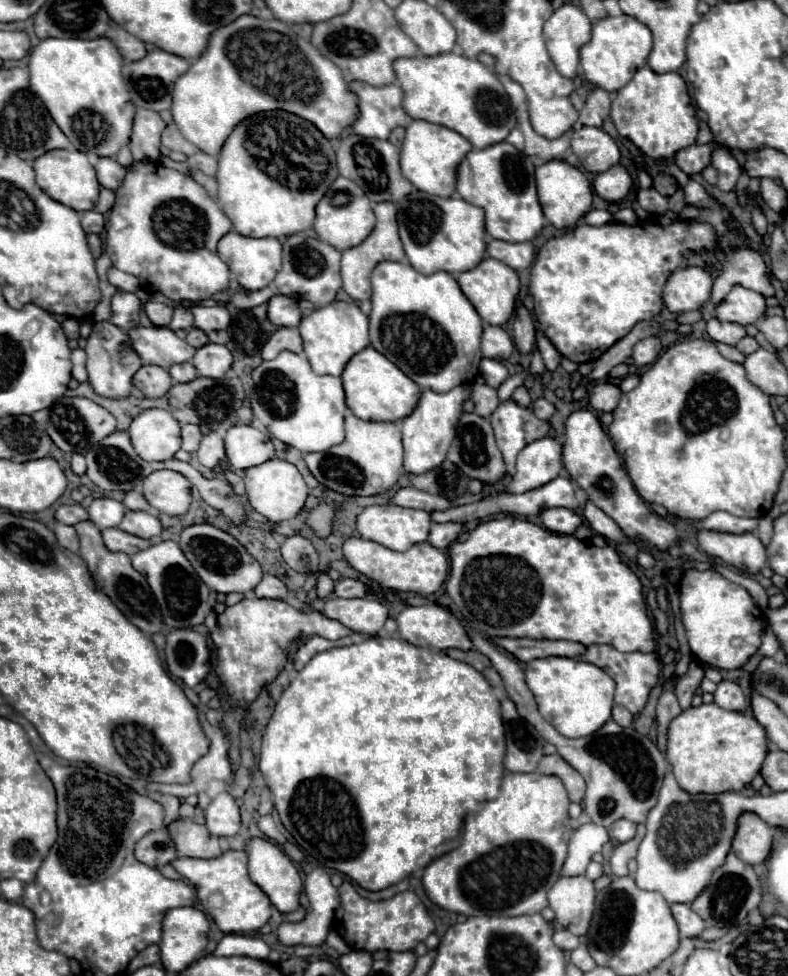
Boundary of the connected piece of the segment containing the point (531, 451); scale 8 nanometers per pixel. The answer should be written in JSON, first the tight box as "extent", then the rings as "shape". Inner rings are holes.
{"extent":[507,436,563,494],"shape":[[[547,436],[537,442],[531,442],[517,456],[517,474],[513,476],[507,492],[519,494],[535,490],[545,482],[551,482],[559,476],[563,468],[563,446],[559,440]]]}

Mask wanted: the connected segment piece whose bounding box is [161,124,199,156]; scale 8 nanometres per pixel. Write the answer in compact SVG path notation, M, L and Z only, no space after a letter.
M169 124L169 126L165 128L165 132L163 132L163 136L161 136L161 142L163 142L163 146L167 146L169 150L177 150L177 152L183 152L183 154L187 154L187 156L193 156L193 154L199 152L197 146L193 146L193 142L189 142L189 140L177 130L177 126L173 126L173 124Z

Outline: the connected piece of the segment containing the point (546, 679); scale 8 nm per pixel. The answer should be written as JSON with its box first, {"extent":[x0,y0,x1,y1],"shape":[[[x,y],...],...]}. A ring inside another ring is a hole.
{"extent":[525,656,615,738],"shape":[[[557,656],[539,658],[527,664],[525,678],[537,700],[541,716],[565,738],[589,736],[611,718],[615,682],[593,664]]]}

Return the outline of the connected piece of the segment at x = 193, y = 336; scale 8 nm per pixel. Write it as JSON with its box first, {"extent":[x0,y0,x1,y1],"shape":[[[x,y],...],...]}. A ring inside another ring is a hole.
{"extent":[187,328,209,348],"shape":[[[191,328],[191,330],[187,332],[187,342],[189,342],[191,346],[195,346],[195,348],[201,348],[201,346],[205,346],[205,344],[209,342],[209,338],[207,338],[207,334],[205,334],[203,330]]]}

